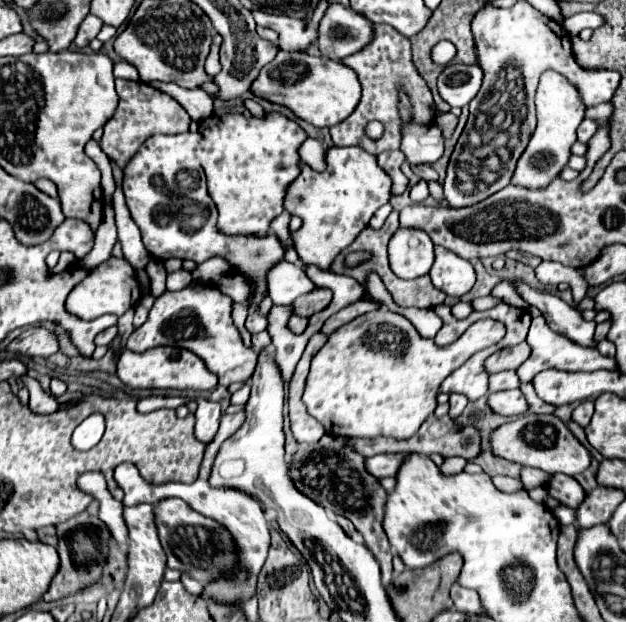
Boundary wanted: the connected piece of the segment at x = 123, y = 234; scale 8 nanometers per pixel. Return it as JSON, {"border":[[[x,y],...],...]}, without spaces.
{"border":[[[116,186],[113,195],[113,207],[116,210],[116,226],[118,226],[118,240],[122,244],[122,252],[126,256],[126,260],[134,266],[134,268],[146,268],[150,254],[146,252],[142,240],[140,240],[140,232],[138,226],[134,224],[134,220],[130,218],[130,212],[124,204],[124,194],[122,187]]]}

